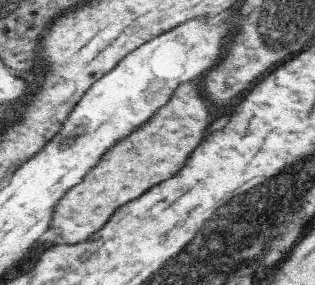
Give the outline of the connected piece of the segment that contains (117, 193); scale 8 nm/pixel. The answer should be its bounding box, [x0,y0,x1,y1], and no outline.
[50,81,209,244]

